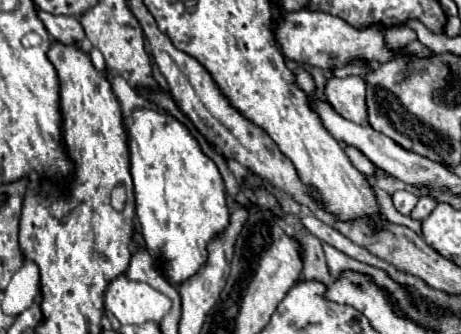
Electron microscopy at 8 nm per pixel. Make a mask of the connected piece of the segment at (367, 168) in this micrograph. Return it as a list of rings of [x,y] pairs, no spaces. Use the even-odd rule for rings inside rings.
[[[348,146],[348,148],[344,148],[346,150],[346,154],[350,156],[350,160],[352,160],[352,164],[364,174],[364,176],[368,176],[368,174],[374,174],[374,164],[370,164],[370,160],[360,152],[360,150],[356,150],[356,148],[352,148],[352,146]]]

